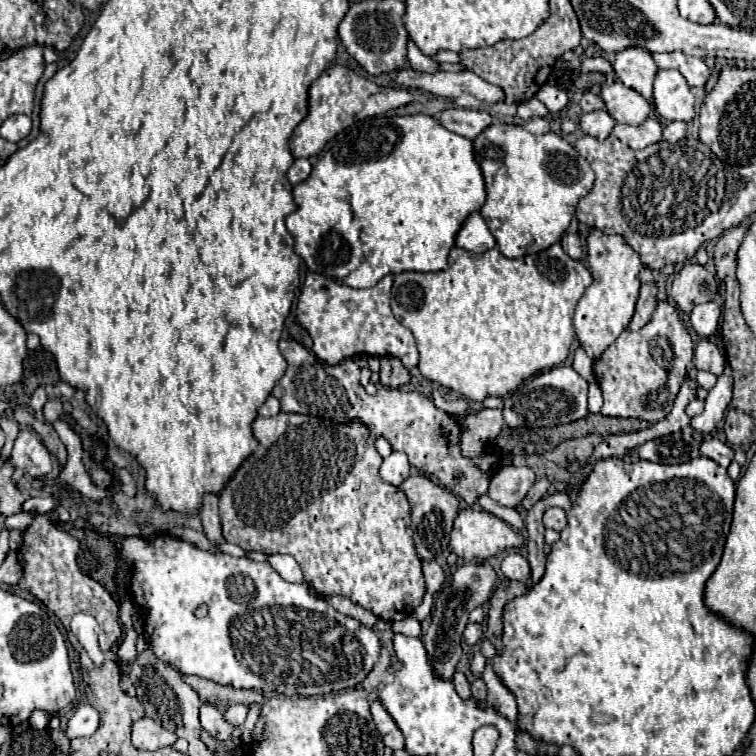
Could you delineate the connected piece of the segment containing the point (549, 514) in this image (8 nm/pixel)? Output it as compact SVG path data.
M548 508L542 516L542 522L546 528L552 528L556 532L560 532L566 526L566 514L562 508Z

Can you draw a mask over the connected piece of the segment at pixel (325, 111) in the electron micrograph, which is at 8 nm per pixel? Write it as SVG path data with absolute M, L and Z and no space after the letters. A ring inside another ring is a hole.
M332 64L320 74L320 78L316 78L310 84L308 114L296 126L296 130L292 134L292 140L290 140L292 156L294 158L314 156L326 146L328 140L332 140L338 132L342 132L344 128L354 124L356 120L366 118L366 116L374 116L374 114L384 114L392 108L406 106L408 102L412 102L412 94L408 90L378 86L372 80L366 80L366 78L358 76L350 68L344 68L340 64Z

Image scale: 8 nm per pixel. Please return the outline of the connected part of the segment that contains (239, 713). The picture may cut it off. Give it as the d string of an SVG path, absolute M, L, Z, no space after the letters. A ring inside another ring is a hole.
M236 704L224 710L224 720L228 720L232 726L240 726L246 720L246 714L248 714L248 706Z

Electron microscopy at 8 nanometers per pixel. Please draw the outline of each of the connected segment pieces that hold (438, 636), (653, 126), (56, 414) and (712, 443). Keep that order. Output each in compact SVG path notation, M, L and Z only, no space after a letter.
M482 562L482 564L462 564L450 582L450 586L442 588L434 594L434 608L432 608L432 622L428 632L424 634L422 642L428 652L428 662L434 670L434 674L442 680L454 680L454 674L458 670L458 662L462 658L462 632L468 624L468 614L486 604L490 598L490 592L496 584L496 570Z
M658 118L646 120L640 126L630 126L630 124L616 124L612 134L620 138L624 144L632 146L633 149L642 149L650 144L662 140L662 124Z
M48 400L44 404L44 410L42 412L44 412L44 420L48 424L54 424L60 418L60 414L62 414L62 402L60 400Z
M706 438L702 442L702 446L700 446L700 454L710 458L710 460L714 460L714 462L718 462L724 468L728 468L728 464L734 458L734 450L728 444L720 442L718 438Z

